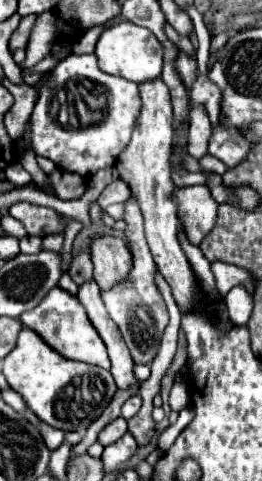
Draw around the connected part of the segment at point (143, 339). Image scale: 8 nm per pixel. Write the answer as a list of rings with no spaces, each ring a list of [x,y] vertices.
[[[130,195],[128,201],[124,203],[124,237],[128,241],[130,253],[132,253],[132,269],[128,273],[128,281],[118,283],[116,287],[102,291],[102,301],[112,317],[112,321],[118,325],[118,329],[122,331],[122,337],[130,349],[130,355],[134,359],[134,363],[152,363],[162,331],[168,323],[168,311],[164,307],[164,301],[160,299],[160,293],[156,291],[156,285],[152,283],[152,273],[156,273],[156,263],[152,259],[152,253],[148,249],[146,237],[144,237],[144,225],[142,225],[142,213],[140,207],[136,203],[136,197]]]

